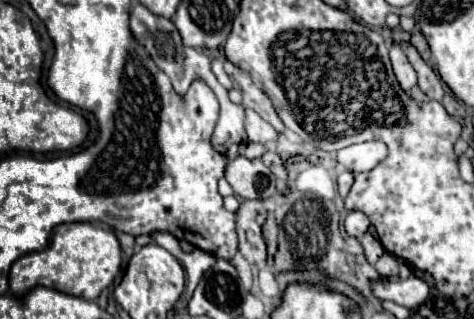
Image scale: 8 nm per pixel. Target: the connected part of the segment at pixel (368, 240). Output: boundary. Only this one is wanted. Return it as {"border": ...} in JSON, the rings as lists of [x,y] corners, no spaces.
{"border":[[[369,232],[363,236],[363,244],[361,244],[361,246],[363,246],[365,258],[367,258],[369,264],[375,264],[375,262],[383,256],[383,252],[385,252],[383,246],[379,244],[379,240],[373,238],[373,234],[369,234]]]}

